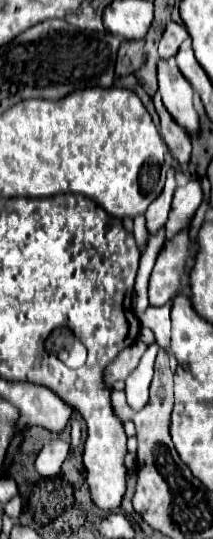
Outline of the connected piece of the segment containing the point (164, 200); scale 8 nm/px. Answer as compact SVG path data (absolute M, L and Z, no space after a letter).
M169 169L169 173L167 173L167 183L165 183L163 193L149 205L149 211L145 213L149 235L155 235L159 229L165 227L167 213L169 213L169 205L171 205L171 197L173 197L175 187L177 187L177 183L175 183L175 173L173 173L173 169Z

